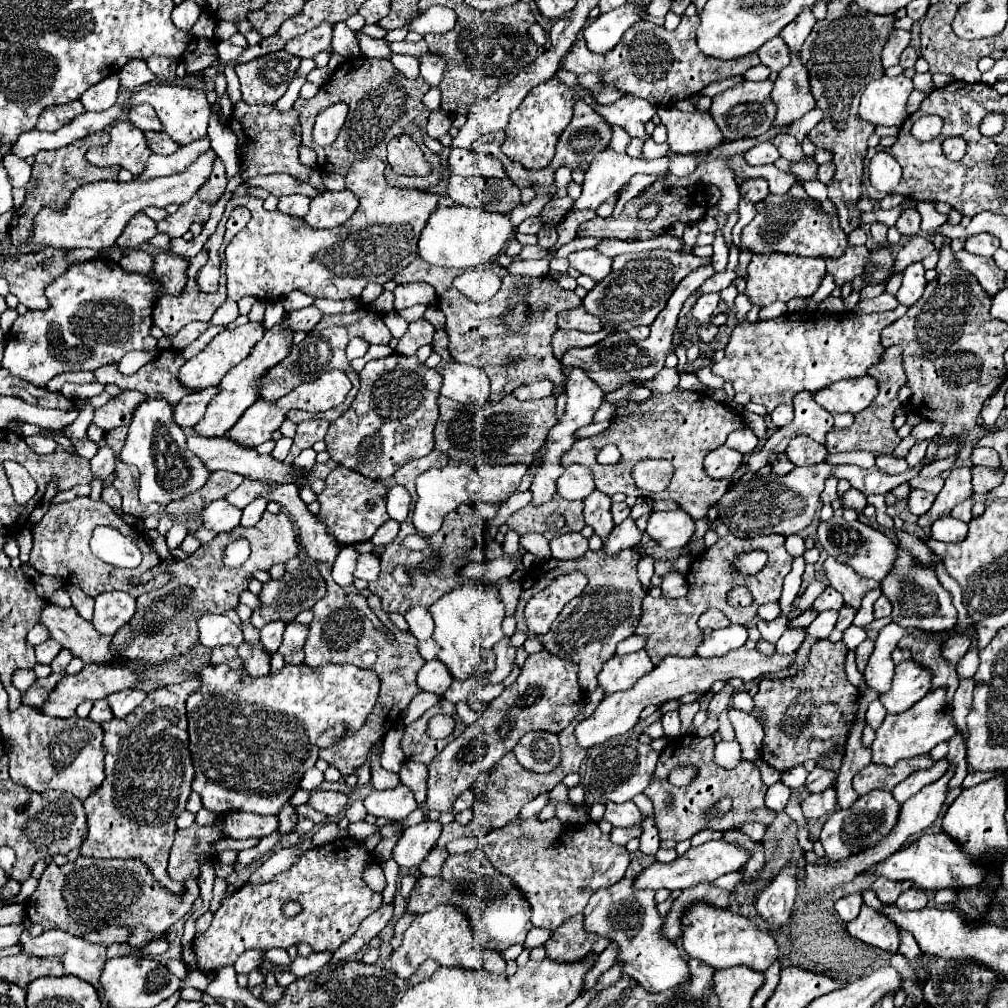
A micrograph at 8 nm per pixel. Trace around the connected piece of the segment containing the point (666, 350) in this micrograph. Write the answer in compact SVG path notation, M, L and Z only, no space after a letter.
M711 265L707 269L697 269L691 275L687 275L677 285L677 289L673 291L671 299L667 301L667 307L653 321L651 335L647 339L633 341L627 333L613 333L613 335L605 337L603 341L599 341L599 343L595 343L591 347L581 347L581 349L579 347L573 347L573 349L565 351L565 355L559 359L561 365L565 365L565 367L581 367L585 371L603 371L603 369L609 369L609 371L615 371L615 373L627 373L633 379L653 379L663 369L665 357L673 351L673 329L677 325L677 319L679 319L679 313L681 313L681 307L683 307L685 299L699 285L703 285L703 281L707 277L711 277L711 275L713 275L713 267Z

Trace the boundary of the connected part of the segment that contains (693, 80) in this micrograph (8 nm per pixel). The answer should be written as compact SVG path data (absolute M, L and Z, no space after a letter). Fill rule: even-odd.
M681 15L681 23L675 31L665 31L663 25L655 25L649 21L639 21L625 31L617 47L613 47L604 55L591 53L584 39L575 41L569 53L563 59L563 69L575 71L576 74L598 72L603 75L605 83L615 85L619 91L641 97L651 105L671 105L681 99L689 99L697 95L713 81L723 81L735 75L743 75L751 67L757 67L761 61L757 53L749 53L737 61L721 61L701 53L695 41L695 31L699 27L699 17Z

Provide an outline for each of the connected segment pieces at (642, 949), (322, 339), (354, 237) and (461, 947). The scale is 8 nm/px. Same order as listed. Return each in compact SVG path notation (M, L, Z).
M621 879L607 889L599 889L585 907L585 929L615 941L619 945L617 959L623 961L625 975L633 977L641 987L649 989L649 993L659 993L689 983L691 971L679 949L671 941L663 939L659 931L663 917L659 917L655 909L653 895L653 891L629 889L629 879Z
M361 307L357 311L351 311L351 313L337 313L337 315L323 315L323 319L315 325L313 331L307 333L307 337L299 343L299 345L293 345L291 347L291 353L285 361L281 361L281 365L275 365L265 381L263 381L263 387L261 387L261 397L263 399L277 399L281 395L287 395L293 387L297 387L299 383L303 381L313 381L317 379L321 373L325 371L331 371L331 369L341 369L345 371L345 375L351 379L353 383L353 389L351 393L347 395L347 399L343 401L343 405L339 407L333 407L331 411L323 411L321 413L321 419L327 419L327 421L335 421L341 413L345 413L349 409L349 405L353 403L357 391L359 391L359 375L351 371L349 367L349 359L345 355L345 347L347 343L353 339L353 337L363 337L367 339L369 344L388 345L391 341L391 331L389 327L383 323L383 315L373 311L371 307Z
M363 159L363 161L355 161L355 165L349 169L345 181L347 181L347 189L349 189L351 193L355 193L355 197L359 197L359 209L357 209L357 211L351 215L351 219L347 219L343 225L339 225L339 227L335 227L335 229L329 229L329 231L313 229L313 227L307 225L303 219L293 217L293 215L287 215L287 213L281 213L279 209L275 209L275 211L267 211L267 209L263 207L263 199L253 197L253 195L245 195L245 197L241 197L241 199L231 199L231 201L227 203L227 207L225 207L225 213L223 213L223 219L221 219L221 221L225 221L225 215L231 215L231 211L233 211L235 207L239 207L239 205L241 205L241 207L247 207L247 209L251 211L251 221L249 221L249 223L247 223L247 225L245 225L245 227L243 227L243 229L233 237L233 241L229 243L225 250L227 265L227 298L233 299L233 301L239 301L239 299L245 297L245 295L253 295L253 297L257 297L257 299L273 301L273 299L279 299L281 295L287 295L289 291L299 289L299 291L303 291L303 293L307 293L307 295L311 295L311 297L327 297L327 299L357 299L357 297L361 295L363 287L365 287L371 279L373 279L373 283L383 285L385 281L393 279L395 273L399 273L401 269L405 269L405 267L407 267L407 265L417 257L417 241L419 241L419 235L421 235L421 231L423 231L423 227L425 227L429 215L431 215L433 209L437 207L437 199L439 199L439 195L437 195L437 193L417 193L415 189L397 189L397 187L389 187L387 181L385 181L385 163L379 161L379 159Z
M439 905L437 909L417 915L409 929L403 933L401 947L391 955L391 971L401 977L409 979L417 967L427 961L435 959L443 967L469 967L489 973L503 973L505 971L505 959L497 951L487 951L481 945L477 945L473 937L473 925L469 925L469 917L461 913L461 909L453 905Z

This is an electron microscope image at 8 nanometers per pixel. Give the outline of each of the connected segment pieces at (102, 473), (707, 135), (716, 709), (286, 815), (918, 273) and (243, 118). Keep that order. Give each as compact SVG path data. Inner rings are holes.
M101 447L99 453L89 461L95 479L105 479L115 469L115 453L109 447Z
M663 107L657 111L657 115L667 127L667 143L673 153L707 151L725 143L725 137L709 111L695 109L691 113L683 113Z
M727 683L723 691L715 693L709 701L709 707L707 707L707 717L709 719L717 719L719 713L723 713L727 707L729 707L729 699L731 699L731 693L733 693L733 687Z
M291 803L285 805L285 809L281 809L281 813L279 813L279 821L281 821L279 831L289 833L293 829L293 825L297 823L297 807Z
M913 263L903 271L903 283L901 283L901 289L897 291L895 297L903 305L913 305L923 295L925 285L927 285L927 281L925 281L923 265L921 263Z
M237 101L227 125L237 135L237 153L245 167L241 173L243 181L247 181L247 177L271 173L287 173L297 177L297 181L309 179L309 169L299 161L301 123L295 109L279 111L275 105L247 105L245 101Z

